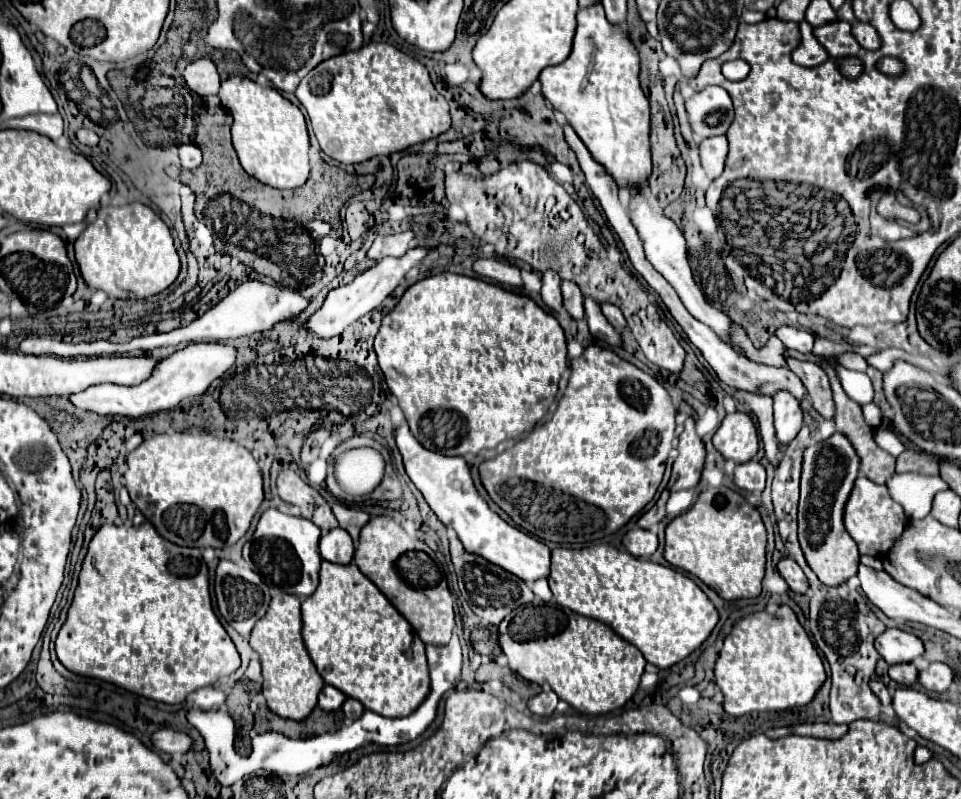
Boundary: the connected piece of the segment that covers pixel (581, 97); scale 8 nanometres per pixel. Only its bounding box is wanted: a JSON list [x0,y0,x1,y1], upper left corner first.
[540,2,652,190]

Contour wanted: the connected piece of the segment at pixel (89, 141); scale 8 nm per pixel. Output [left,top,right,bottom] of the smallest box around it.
[76,128,99,147]

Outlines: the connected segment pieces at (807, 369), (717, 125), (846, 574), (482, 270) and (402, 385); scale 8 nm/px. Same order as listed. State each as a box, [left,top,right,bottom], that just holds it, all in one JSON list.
[[788,358,834,418],[686,86,734,138],[798,434,858,586],[474,258,524,288],[374,272,568,456]]

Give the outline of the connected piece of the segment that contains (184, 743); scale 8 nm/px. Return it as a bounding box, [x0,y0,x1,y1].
[152,728,194,756]

